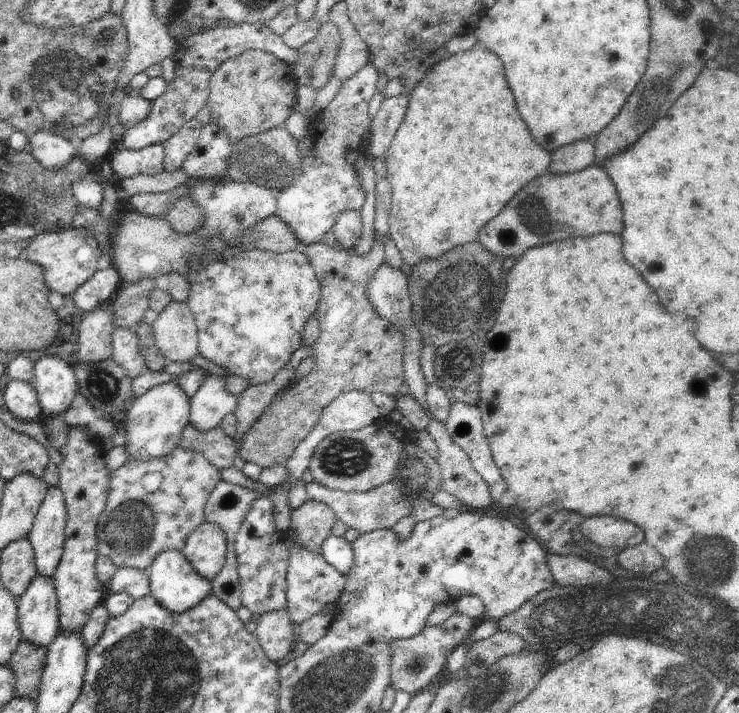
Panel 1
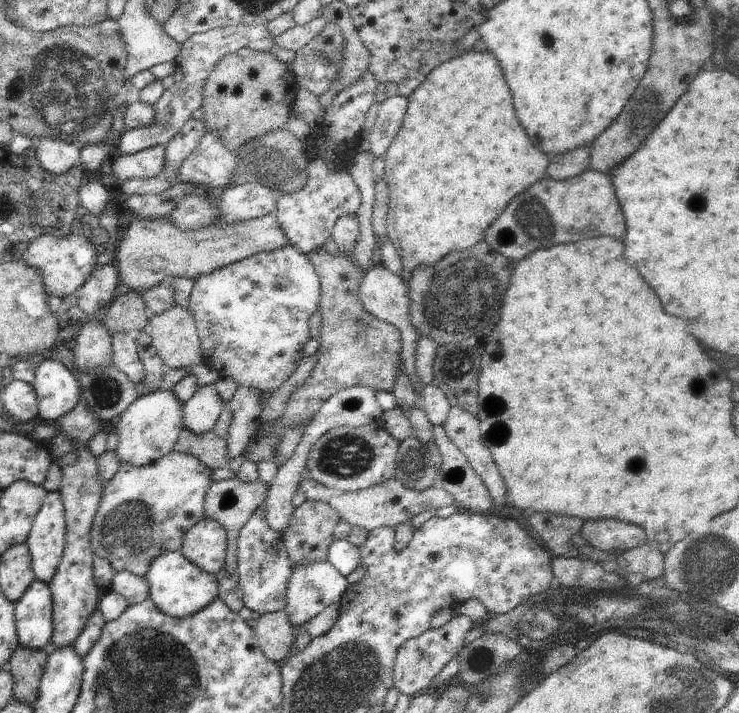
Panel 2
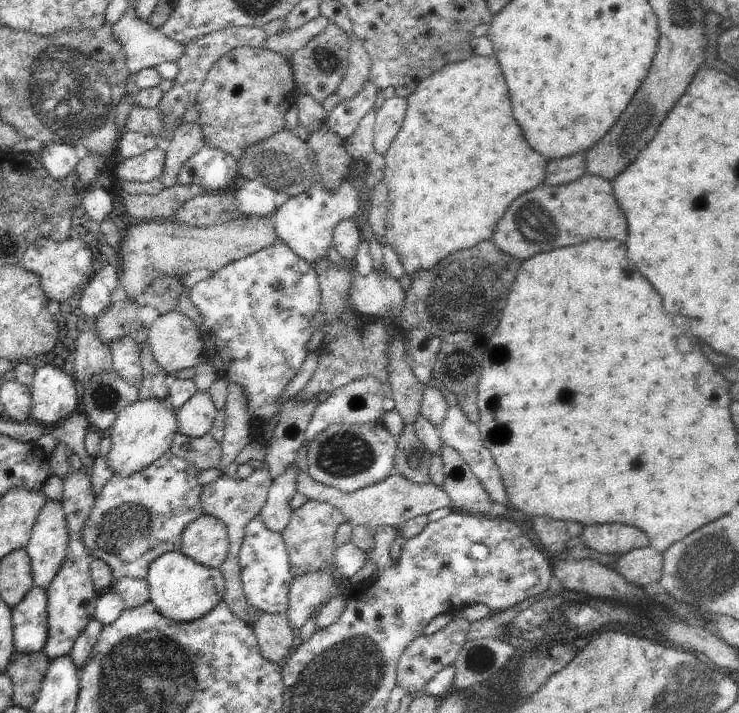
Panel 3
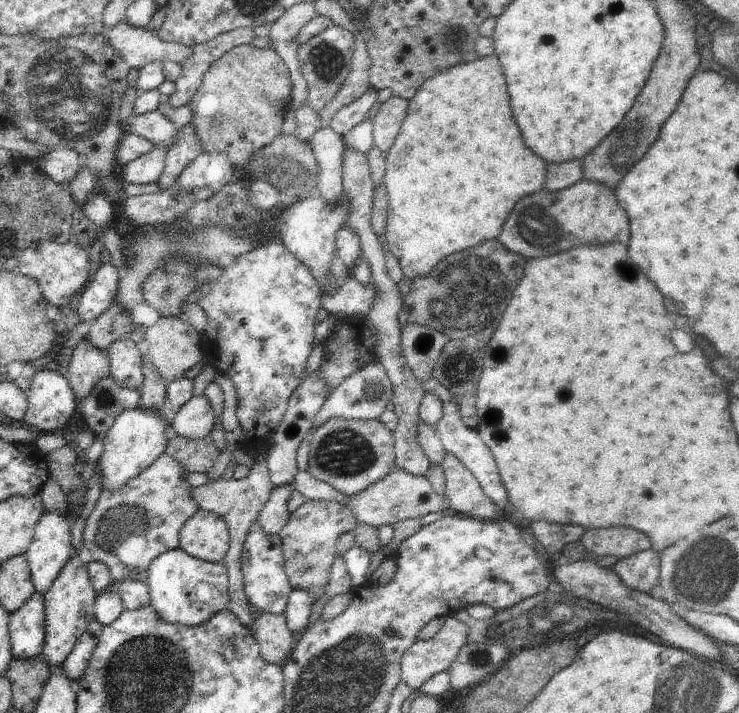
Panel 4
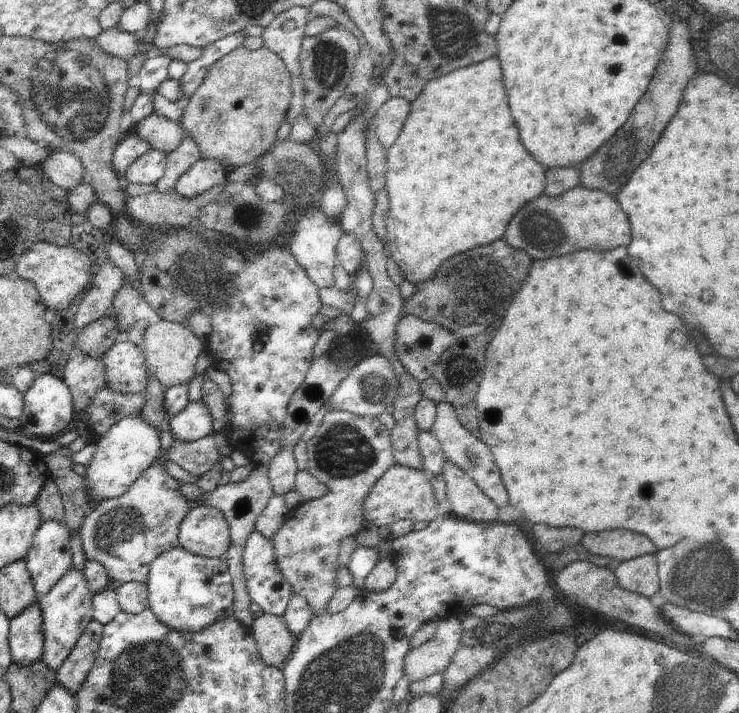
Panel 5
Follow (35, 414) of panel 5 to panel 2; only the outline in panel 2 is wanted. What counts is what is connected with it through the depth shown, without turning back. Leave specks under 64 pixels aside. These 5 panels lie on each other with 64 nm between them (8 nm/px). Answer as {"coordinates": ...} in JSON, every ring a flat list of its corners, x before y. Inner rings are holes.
{"coordinates":[[45,359,35,368,31,385,38,399,37,415,46,422,62,418,82,399,78,375,58,361]]}

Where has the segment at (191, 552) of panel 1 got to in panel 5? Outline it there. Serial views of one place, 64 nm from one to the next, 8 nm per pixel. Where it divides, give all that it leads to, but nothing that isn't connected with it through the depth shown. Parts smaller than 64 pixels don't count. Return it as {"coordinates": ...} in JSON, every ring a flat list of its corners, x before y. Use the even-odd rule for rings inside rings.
{"coordinates":[[196,504,180,524,179,545,204,558,220,558,230,547,226,518,216,508]]}

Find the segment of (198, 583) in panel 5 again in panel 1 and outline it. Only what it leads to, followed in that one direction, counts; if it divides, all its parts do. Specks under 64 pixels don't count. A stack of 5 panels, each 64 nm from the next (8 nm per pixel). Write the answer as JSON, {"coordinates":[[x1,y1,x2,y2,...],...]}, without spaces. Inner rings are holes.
{"coordinates":[[176,549,160,553,149,566,148,573,149,594,162,608,171,613,182,614,197,607,213,590,212,581,203,577,183,552]]}

